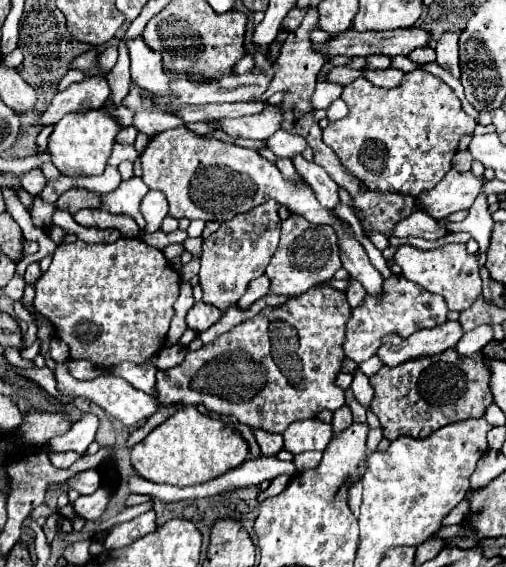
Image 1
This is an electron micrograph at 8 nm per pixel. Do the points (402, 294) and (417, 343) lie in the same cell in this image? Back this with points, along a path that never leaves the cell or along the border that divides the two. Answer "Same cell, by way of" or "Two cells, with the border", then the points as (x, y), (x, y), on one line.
Two cells, with the border (377, 355), (378, 348), (382, 346), (385, 337), (396, 335), (400, 338), (409, 338), (420, 330), (444, 325), (444, 322), (447, 321)

